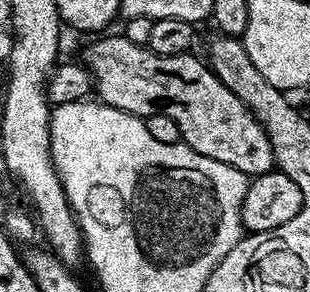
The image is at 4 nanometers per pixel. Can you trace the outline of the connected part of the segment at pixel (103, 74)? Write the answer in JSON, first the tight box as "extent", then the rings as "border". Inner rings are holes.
{"extent":[82,34,274,178],"border":[[[123,34],[116,36],[101,35],[84,52],[82,63],[94,81],[94,92],[103,103],[111,108],[129,112],[131,116],[153,116],[166,114],[166,118],[174,118],[178,122],[180,139],[195,152],[206,158],[214,158],[214,162],[226,162],[226,166],[234,166],[243,176],[255,178],[273,171],[274,157],[272,143],[268,132],[260,124],[260,119],[247,108],[208,67],[203,59],[192,56],[191,51],[182,54],[154,54],[154,50],[142,44],[130,42]]]}

